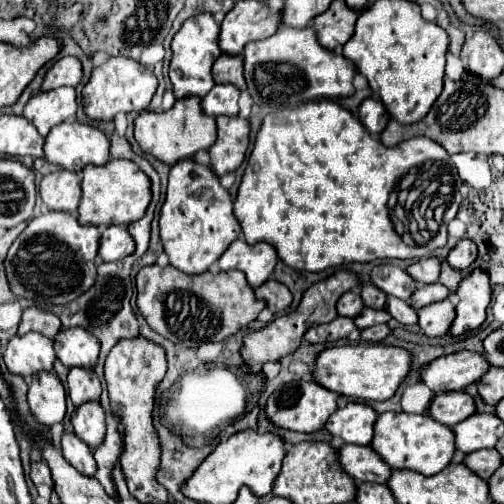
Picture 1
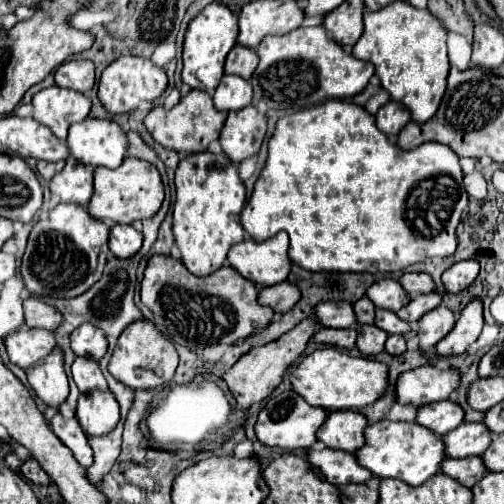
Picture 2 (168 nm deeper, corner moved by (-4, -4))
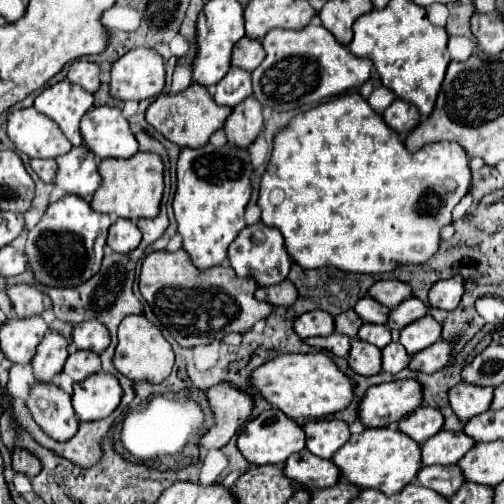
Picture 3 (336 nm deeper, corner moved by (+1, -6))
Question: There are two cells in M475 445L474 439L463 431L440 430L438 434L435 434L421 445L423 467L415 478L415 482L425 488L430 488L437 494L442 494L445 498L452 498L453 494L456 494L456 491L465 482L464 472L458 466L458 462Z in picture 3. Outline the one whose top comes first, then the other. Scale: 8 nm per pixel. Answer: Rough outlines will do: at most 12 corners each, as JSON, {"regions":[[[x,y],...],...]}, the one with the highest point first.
{"regions":[[[442,429],[421,445],[423,465],[458,465],[475,445]],[[423,465],[415,482],[450,499],[465,479],[458,465]]]}

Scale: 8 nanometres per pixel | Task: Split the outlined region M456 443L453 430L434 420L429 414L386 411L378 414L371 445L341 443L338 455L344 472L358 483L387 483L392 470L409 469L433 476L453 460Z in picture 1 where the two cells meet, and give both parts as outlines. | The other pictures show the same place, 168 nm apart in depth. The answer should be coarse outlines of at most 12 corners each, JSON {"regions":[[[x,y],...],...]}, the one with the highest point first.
{"regions":[[[378,414],[373,450],[392,470],[433,476],[453,430],[429,414]],[[341,443],[344,472],[387,483],[392,469],[371,445]]]}

